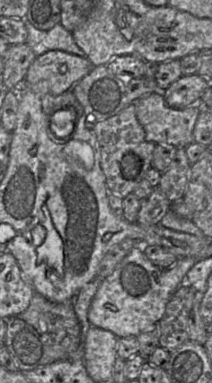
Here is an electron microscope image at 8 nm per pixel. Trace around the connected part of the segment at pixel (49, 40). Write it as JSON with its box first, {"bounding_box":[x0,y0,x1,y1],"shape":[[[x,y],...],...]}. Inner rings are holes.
{"bounding_box":[25,18,87,58],"shape":[[[25,18],[27,30],[26,43],[36,57],[52,50],[64,51],[79,57],[87,58],[86,54],[75,43],[72,33],[67,31],[60,23],[47,31],[38,30]]]}

